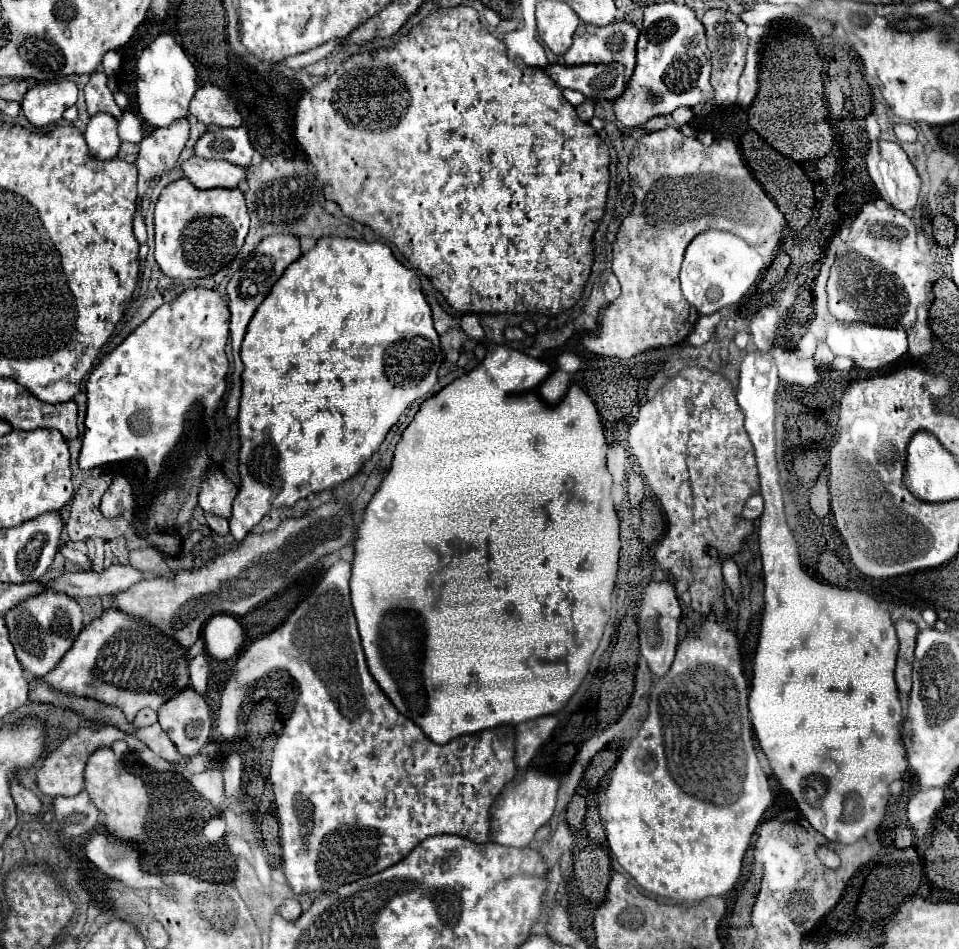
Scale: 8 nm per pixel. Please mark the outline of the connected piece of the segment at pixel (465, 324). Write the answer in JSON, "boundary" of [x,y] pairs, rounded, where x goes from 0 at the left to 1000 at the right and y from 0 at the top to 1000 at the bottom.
{"boundary":[[[484,331],[481,334],[481,347],[493,357],[506,357],[506,350],[499,338],[501,332]]]}

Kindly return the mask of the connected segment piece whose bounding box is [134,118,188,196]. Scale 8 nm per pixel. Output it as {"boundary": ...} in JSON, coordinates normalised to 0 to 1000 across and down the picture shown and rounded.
{"boundary":[[[190,124],[175,135],[163,135],[144,152],[146,160],[140,171],[144,179],[144,204],[150,207],[156,192],[179,181],[196,148],[196,126]]]}

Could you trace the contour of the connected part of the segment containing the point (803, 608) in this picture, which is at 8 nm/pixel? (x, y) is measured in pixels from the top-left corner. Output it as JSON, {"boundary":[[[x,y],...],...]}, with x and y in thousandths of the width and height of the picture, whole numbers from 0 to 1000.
{"boundary":[[[782,371],[776,375],[774,386],[772,386],[772,398],[770,398],[770,413],[767,413],[767,421],[770,428],[776,434],[776,451],[782,459],[782,466],[786,468],[788,474],[788,487],[790,487],[790,499],[792,499],[792,521],[797,525],[797,542],[792,544],[792,584],[795,584],[795,594],[797,594],[797,647],[795,647],[795,655],[792,655],[792,672],[790,672],[790,681],[788,681],[788,689],[786,689],[786,714],[784,714],[784,729],[782,729],[782,757],[784,757],[784,765],[788,771],[788,778],[797,790],[797,795],[803,801],[805,811],[830,811],[830,816],[834,816],[834,824],[830,824],[830,832],[834,832],[834,837],[830,837],[830,847],[832,851],[838,856],[838,860],[843,862],[843,866],[847,868],[849,875],[857,877],[865,887],[878,887],[878,889],[888,889],[895,883],[899,883],[907,872],[913,872],[924,856],[924,847],[926,847],[926,828],[928,824],[936,822],[945,809],[947,809],[947,801],[945,801],[945,790],[941,784],[941,776],[938,776],[938,765],[941,765],[941,750],[938,750],[938,738],[936,738],[936,727],[934,727],[934,719],[932,719],[932,704],[934,704],[934,691],[936,691],[936,670],[932,664],[932,655],[928,651],[926,643],[920,643],[916,639],[916,634],[905,628],[903,624],[895,624],[895,622],[878,622],[859,613],[849,611],[847,607],[843,607],[836,596],[832,594],[832,573],[830,569],[822,569],[822,556],[820,556],[820,548],[818,548],[818,533],[815,533],[815,518],[811,514],[811,510],[807,510],[807,499],[811,499],[809,493],[809,481],[807,481],[807,426],[799,426],[799,417],[801,413],[807,411],[799,411],[799,398],[805,400],[807,396],[811,396],[811,388],[807,381],[805,371]]]}

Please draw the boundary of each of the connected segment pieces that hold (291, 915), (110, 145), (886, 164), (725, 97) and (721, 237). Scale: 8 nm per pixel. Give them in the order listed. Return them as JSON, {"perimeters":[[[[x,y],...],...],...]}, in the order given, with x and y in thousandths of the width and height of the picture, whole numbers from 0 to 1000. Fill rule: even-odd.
{"perimeters":[[[[298,946],[298,948],[290,955],[290,963],[292,963],[294,967],[298,967],[298,969],[309,969],[309,967],[315,963],[311,948]]],[[[100,120],[94,124],[88,139],[92,158],[102,169],[115,169],[125,156],[125,145],[121,141],[121,124],[115,120]]],[[[911,148],[907,152],[905,164],[903,164],[903,175],[905,175],[905,183],[907,183],[913,200],[930,219],[945,223],[955,217],[957,202],[959,202],[959,188],[938,152],[926,150],[926,148]]],[[[749,8],[736,11],[732,17],[732,25],[736,27],[736,38],[738,38],[742,91],[747,95],[747,105],[753,105],[753,110],[765,110],[767,93],[770,93],[770,78],[774,78],[776,57],[778,57],[778,51],[782,44],[782,40],[778,38],[780,27],[772,21],[770,15],[763,15],[759,11],[749,11]]],[[[736,242],[728,247],[713,268],[709,297],[713,314],[728,327],[728,331],[745,331],[755,322],[770,320],[797,282],[795,270],[774,251],[753,242]]]]}

